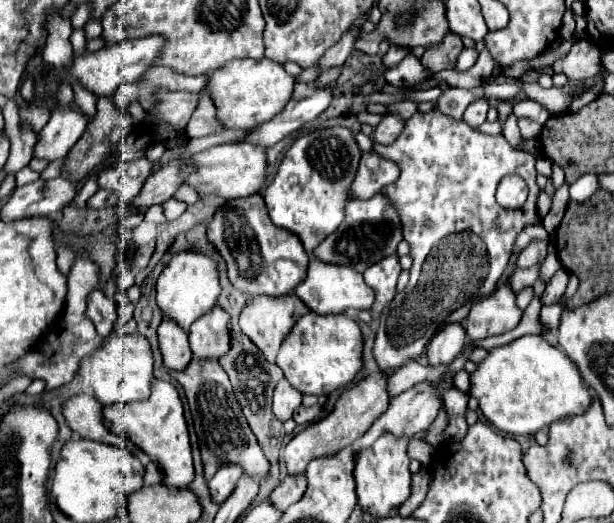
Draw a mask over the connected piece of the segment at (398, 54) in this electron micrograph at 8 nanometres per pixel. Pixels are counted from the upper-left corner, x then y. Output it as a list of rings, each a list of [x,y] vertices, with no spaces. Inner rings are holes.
[[[390,45],[388,52],[384,55],[382,61],[386,68],[397,65],[408,53],[410,49],[407,47],[399,47]]]

